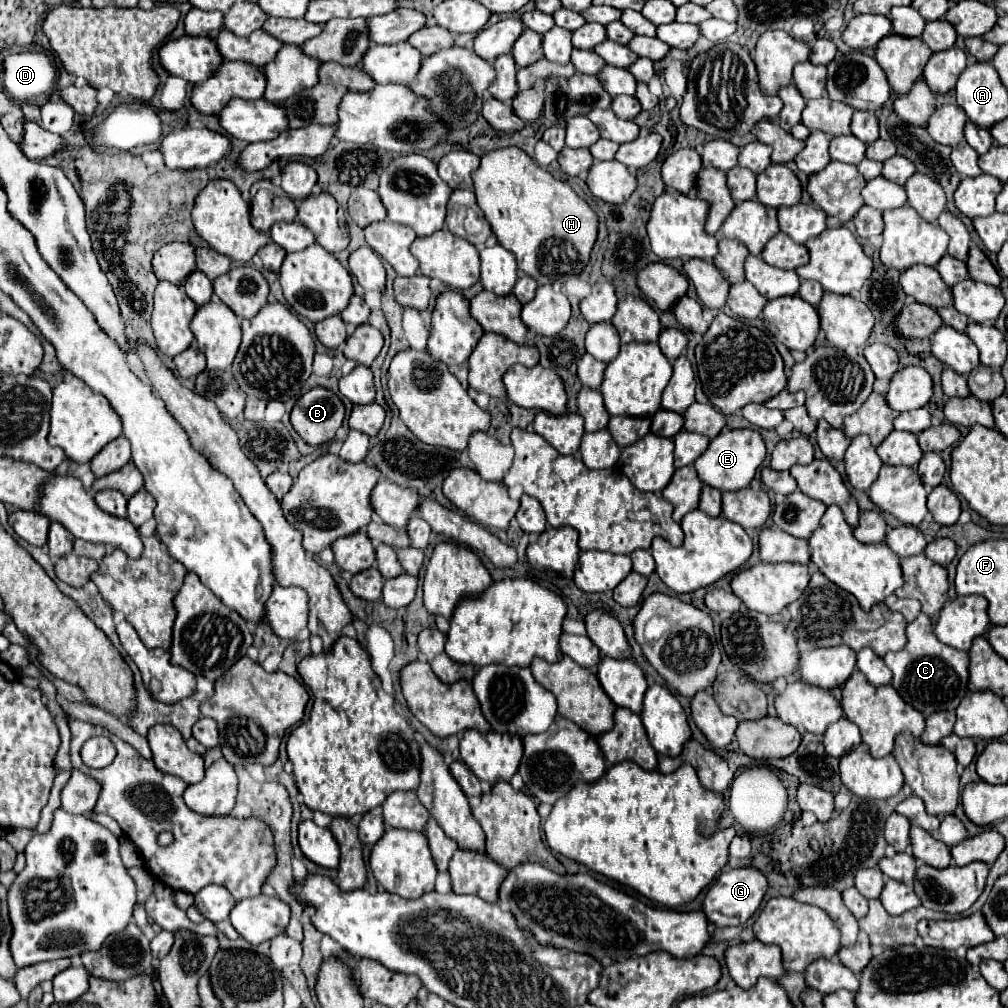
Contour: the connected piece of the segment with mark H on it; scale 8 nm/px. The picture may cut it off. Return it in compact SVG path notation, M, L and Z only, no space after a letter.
M520 147L488 151L482 157L480 167L472 173L472 179L478 207L490 223L498 243L516 255L520 271L536 279L538 285L564 283L568 277L580 275L584 271L598 237L598 215L582 197L574 193L574 189L566 181L554 179L546 169L538 167L534 159L528 157Z

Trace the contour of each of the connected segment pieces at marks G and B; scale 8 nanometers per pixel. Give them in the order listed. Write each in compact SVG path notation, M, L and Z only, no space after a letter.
M752 865L730 869L730 871L722 873L714 881L714 885L708 889L708 895L704 899L704 909L702 911L706 913L708 921L714 923L714 925L718 925L718 927L742 925L760 907L766 891L768 891L768 877L760 869L756 869Z
M314 387L304 393L290 415L298 435L310 445L332 441L346 415L344 403L326 387Z

